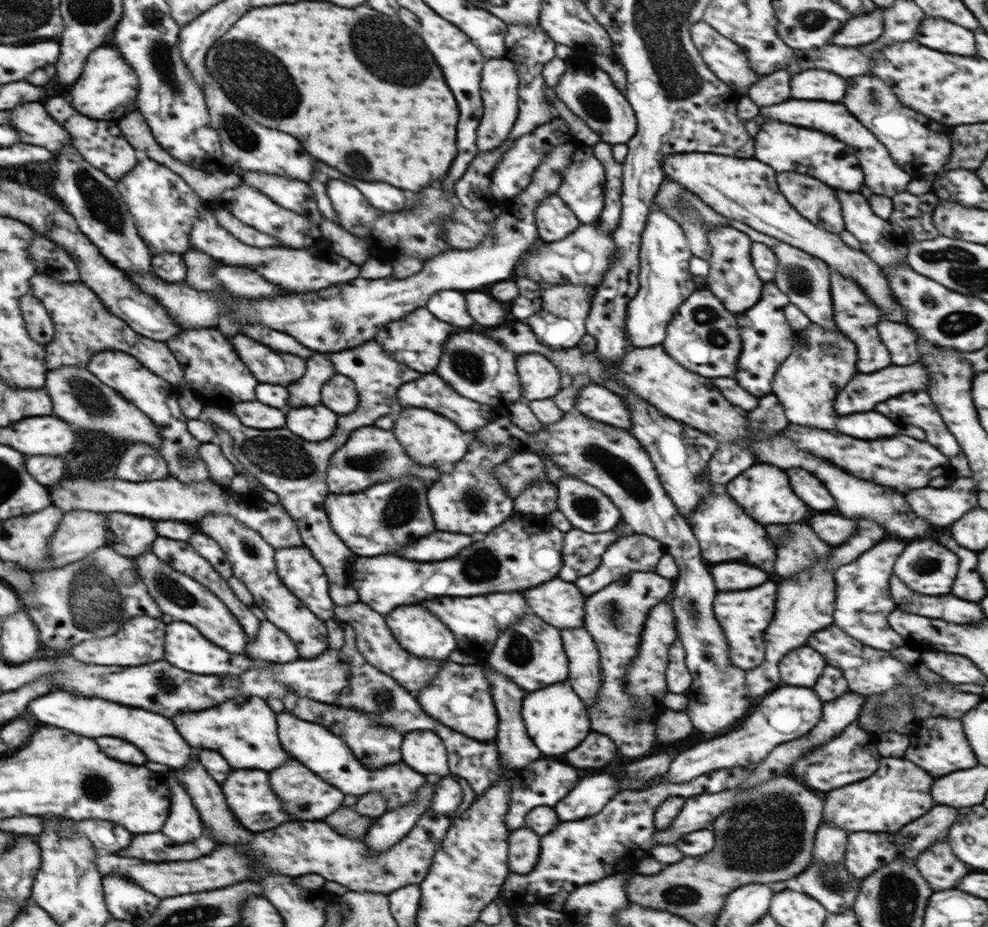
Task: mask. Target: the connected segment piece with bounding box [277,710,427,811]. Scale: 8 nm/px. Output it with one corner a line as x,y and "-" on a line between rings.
284,710
277,714
277,733
280,736
280,742
284,744
284,750
290,752
296,760
300,760
306,768
310,768
316,776
320,776
334,788
342,790
345,795
359,797
372,791
382,793
386,797
388,811
410,803
416,791
426,783
427,775
412,770
403,760
396,764
382,766
376,772
370,767
366,768
344,740
330,730
326,730
324,725
302,720
290,711

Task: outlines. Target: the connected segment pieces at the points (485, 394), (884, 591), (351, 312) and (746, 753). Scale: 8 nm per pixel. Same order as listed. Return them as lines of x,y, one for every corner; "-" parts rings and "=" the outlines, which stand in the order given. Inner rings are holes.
482,334
452,336
452,340
444,344
444,356
440,358
436,374
444,378
458,394
482,404
498,406
506,402
518,402
522,398
522,384
516,372
516,356
508,352
504,346
500,346
498,342
-
476,354
478,354
478,360
476,360
=
886,536
872,550
864,552
854,564
842,565
834,570
836,600
833,623
852,638
860,640
862,644
885,651
904,646
904,640
888,626
886,618
896,608
890,598
888,578
906,542
898,538
896,540
890,538
895,537
-
860,610
868,610
868,612
860,612
=
575,141
554,146
549,156
534,170
530,184
522,194
506,199
498,208
500,214
495,216
490,234
472,250
453,249
430,258
422,272
404,278
380,278
364,280
354,278
346,284
336,284
310,294
268,298
268,300
242,300
236,302
238,314
242,318
260,320
262,324
272,326
294,336
300,344
306,344
315,352
332,354
360,346
374,338
382,324
402,319
402,316
414,312
416,308
426,306
432,294
440,290
480,290
486,284
494,284
513,276
515,265
523,252
539,238
536,226
536,207
542,199
558,192
562,183
564,169
570,165
572,154
579,145
=
782,686
764,700
760,700
760,704
748,712
742,726
731,729
726,736
696,744
686,752
680,752
676,756
676,762
672,760
670,770
662,775
658,782
682,784
720,768
755,766
770,754
770,750
774,750
774,746
806,736
818,724
820,716
822,716
822,702
818,700
812,688

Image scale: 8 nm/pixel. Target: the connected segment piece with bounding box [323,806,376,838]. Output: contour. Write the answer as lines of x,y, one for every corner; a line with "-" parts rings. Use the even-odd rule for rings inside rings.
340,807
340,810
332,812
323,820
332,824
332,829
339,834
360,838
366,836
368,828
374,824
376,818
364,816
352,807

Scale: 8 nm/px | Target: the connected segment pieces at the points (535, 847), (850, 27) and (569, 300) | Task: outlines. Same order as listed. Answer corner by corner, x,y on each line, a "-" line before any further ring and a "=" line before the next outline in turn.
524,826
513,830
509,836
509,871
528,874
539,862
540,836
=
876,8
868,14
850,18
850,22
846,22
846,26
832,40
832,44
840,44
840,46
868,44
882,34
882,28
884,28
884,10
=
564,283
541,289
542,310
526,320
526,324
536,334
538,342
540,344
546,342
546,346
552,348
552,350
566,350
566,348
577,346
578,341
587,333
585,322
592,306
590,291
594,288
594,286
588,284

